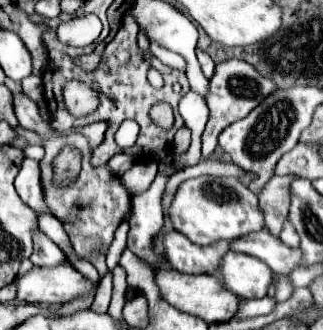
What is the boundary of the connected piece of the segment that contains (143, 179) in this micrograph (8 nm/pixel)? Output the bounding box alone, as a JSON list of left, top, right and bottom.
[121,161,157,195]

